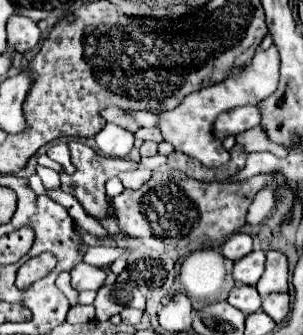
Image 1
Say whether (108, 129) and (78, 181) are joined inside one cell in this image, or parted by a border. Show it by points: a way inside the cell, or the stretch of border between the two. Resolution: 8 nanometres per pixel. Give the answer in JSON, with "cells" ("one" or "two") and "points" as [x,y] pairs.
{"cells":"two","points":[[94,146],[98,151],[100,151],[100,153],[103,153],[105,156],[115,157],[118,159],[125,158]]}

